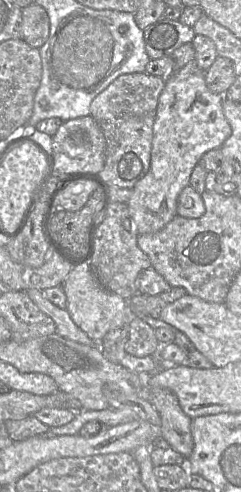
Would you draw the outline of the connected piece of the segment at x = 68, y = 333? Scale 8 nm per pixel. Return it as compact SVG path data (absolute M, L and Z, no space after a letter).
M29 289L25 292L34 304L54 321L57 334L84 345L94 346L95 342L74 323L66 309L54 305L40 290Z

